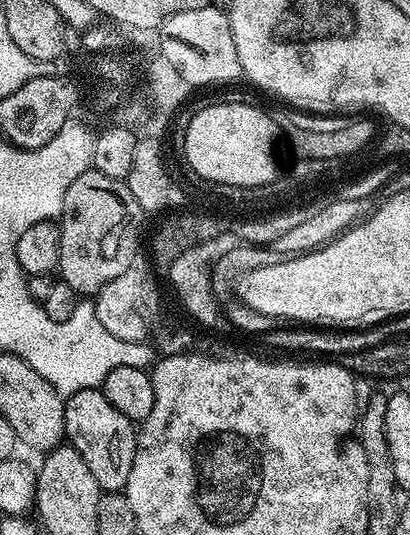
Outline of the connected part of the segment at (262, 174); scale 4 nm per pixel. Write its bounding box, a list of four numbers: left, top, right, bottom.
[183,101,277,186]

